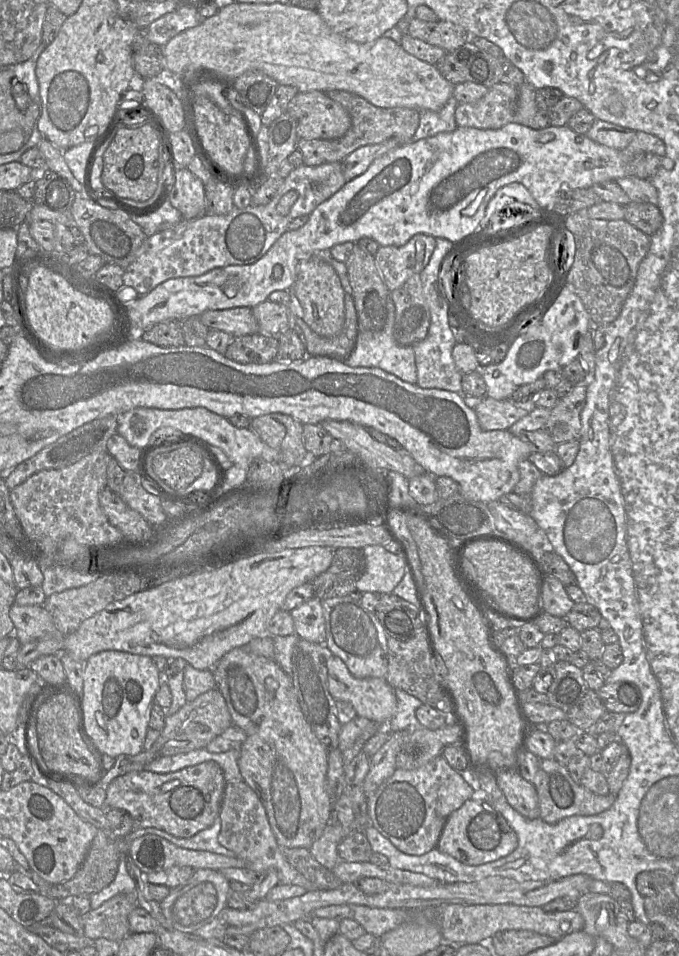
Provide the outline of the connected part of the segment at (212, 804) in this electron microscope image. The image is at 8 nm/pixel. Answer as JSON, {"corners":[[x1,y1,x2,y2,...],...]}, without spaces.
{"corners":[[214,761,164,774,145,769,132,771,116,777,106,786,106,808,128,812,134,829,154,827,178,838,190,838,214,823,225,784,223,770]]}

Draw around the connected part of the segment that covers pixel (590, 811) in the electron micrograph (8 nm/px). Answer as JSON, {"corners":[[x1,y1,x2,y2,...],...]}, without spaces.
{"corners":[[554,758,540,760,539,770,534,778,533,785,539,800,540,818,549,824,574,816,592,816,608,810,615,802,616,795,596,795,580,783,575,782,566,766]]}

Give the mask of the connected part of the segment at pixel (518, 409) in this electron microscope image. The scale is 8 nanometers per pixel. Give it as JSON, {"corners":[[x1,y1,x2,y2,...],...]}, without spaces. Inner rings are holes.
{"corners":[[485,396,474,411,483,430,508,430,534,407,534,404,521,404,513,400,496,400]]}

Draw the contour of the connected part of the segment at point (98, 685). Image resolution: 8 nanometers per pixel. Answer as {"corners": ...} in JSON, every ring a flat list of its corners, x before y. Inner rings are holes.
{"corners":[[102,651,85,662,83,713,86,732,107,756,141,753,149,729,149,711,160,687,160,672,152,657,123,651]]}

